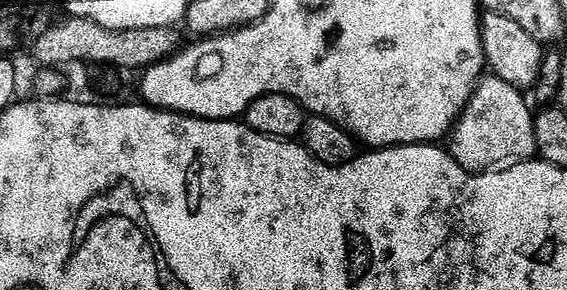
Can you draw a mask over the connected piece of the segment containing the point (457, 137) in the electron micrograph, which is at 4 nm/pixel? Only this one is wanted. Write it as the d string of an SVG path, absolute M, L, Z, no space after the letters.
M495 75L483 79L474 89L472 98L463 108L462 115L458 117L458 122L454 125L452 135L448 140L450 155L465 172L477 174L494 170L499 166L509 165L511 162L531 159L537 153L536 130L534 129L535 113L530 112L530 108L532 109L531 101L527 97L526 101L522 96L525 95L519 89L508 86L508 82L504 82L499 76Z

